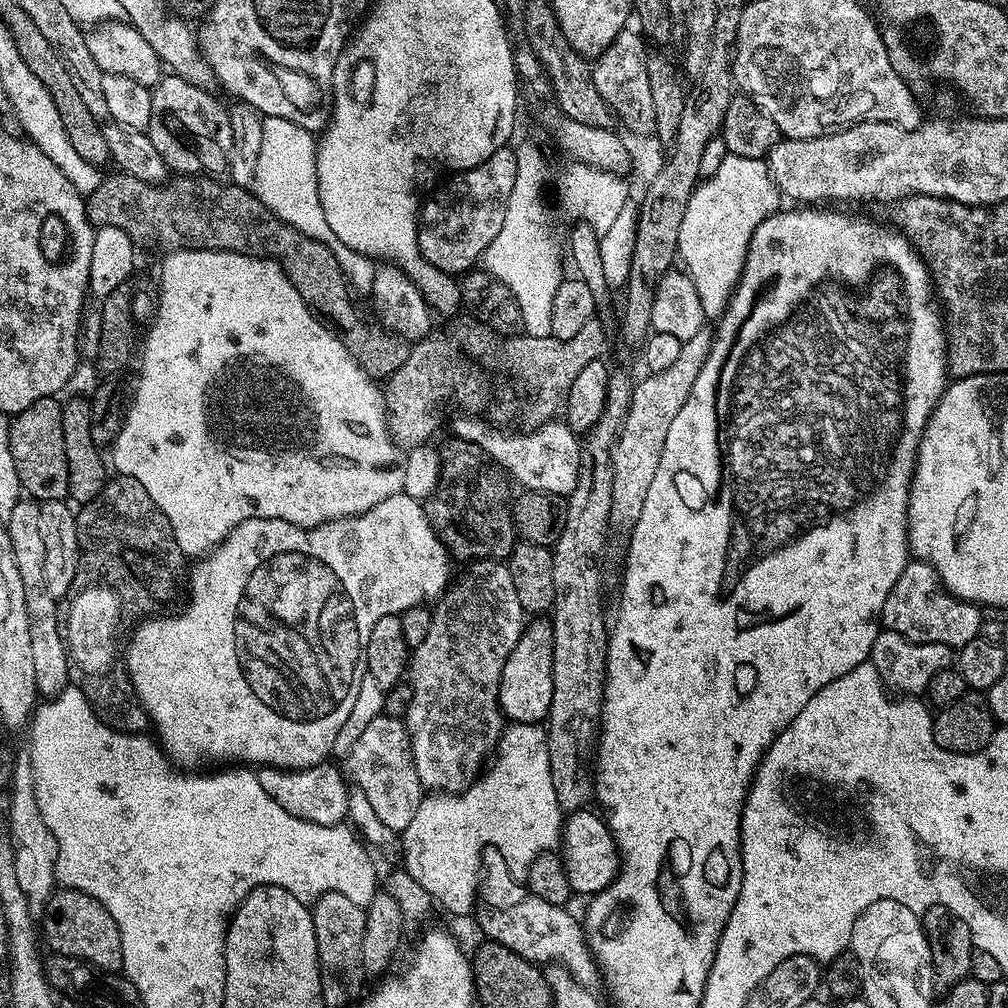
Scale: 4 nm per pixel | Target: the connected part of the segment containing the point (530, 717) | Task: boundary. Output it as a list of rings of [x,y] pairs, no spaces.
[[[532,618],[527,621],[524,633],[518,638],[510,658],[504,660],[498,702],[500,711],[509,721],[517,724],[534,724],[543,721],[552,705],[552,621]]]

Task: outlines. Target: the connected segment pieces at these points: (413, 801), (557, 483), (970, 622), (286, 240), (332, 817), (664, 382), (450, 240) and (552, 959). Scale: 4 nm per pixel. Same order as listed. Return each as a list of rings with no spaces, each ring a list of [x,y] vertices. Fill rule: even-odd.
[[[383,714],[374,717],[370,726],[366,726],[362,734],[358,734],[358,740],[350,746],[343,760],[342,768],[347,779],[356,790],[366,794],[367,801],[378,818],[394,833],[404,833],[422,799],[420,779],[414,770],[405,721]]]
[[[564,422],[544,425],[530,438],[494,437],[491,446],[494,448],[494,457],[502,465],[503,471],[510,474],[515,483],[517,480],[518,483],[524,484],[520,486],[530,492],[549,492],[567,498],[571,496],[582,471],[581,441],[577,433]]]
[[[919,558],[909,559],[898,582],[886,598],[886,606],[880,612],[883,627],[889,632],[902,634],[915,644],[938,642],[947,648],[959,650],[962,645],[977,639],[982,632],[981,609],[969,600],[959,600],[940,582],[932,564]]]
[[[121,171],[115,175],[105,175],[98,190],[87,193],[88,219],[93,225],[118,226],[133,242],[156,243],[163,250],[202,248],[205,252],[267,254],[279,263],[286,278],[290,278],[302,302],[338,330],[348,353],[369,376],[388,378],[403,366],[406,352],[400,349],[401,341],[388,334],[376,336],[367,318],[348,297],[346,272],[341,261],[340,264],[336,261],[333,249],[270,218],[268,209],[247,187],[231,182],[220,184],[224,182],[203,174],[185,175],[163,187],[147,184]]]
[[[332,762],[315,764],[309,768],[270,768],[261,767],[256,772],[262,790],[278,802],[290,814],[312,823],[334,825],[341,823],[348,815],[349,785],[345,775]],[[345,784],[345,785],[344,785]]]
[[[702,327],[689,340],[683,341],[678,350],[678,358],[672,365],[653,371],[644,381],[632,389],[630,406],[620,433],[616,435],[616,444],[612,448],[610,467],[612,470],[612,511],[618,517],[624,530],[630,530],[642,514],[646,502],[646,490],[650,490],[650,478],[658,468],[658,458],[666,442],[666,433],[670,431],[670,422],[682,408],[694,384],[694,378],[702,370],[706,358],[712,349],[713,333]]]
[[[511,147],[499,148],[486,162],[455,173],[452,180],[433,200],[422,204],[422,220],[416,237],[420,253],[438,270],[449,274],[464,272],[479,261],[484,251],[498,238],[502,222],[506,222],[508,199],[514,190],[514,178],[518,174],[516,153]]]
[[[511,879],[506,882],[500,886],[502,892],[481,885],[474,897],[474,913],[485,937],[514,950],[514,954],[537,966],[561,964],[583,988],[595,989],[602,977],[581,921],[570,918],[567,907],[542,902],[542,898],[528,891],[521,881]]]

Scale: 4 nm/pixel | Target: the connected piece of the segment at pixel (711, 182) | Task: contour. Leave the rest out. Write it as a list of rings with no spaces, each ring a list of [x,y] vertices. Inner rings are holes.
[[[729,154],[714,170],[714,174],[701,179],[696,185],[690,198],[690,206],[686,206],[686,218],[682,218],[682,230],[680,231],[679,259],[684,259],[686,274],[694,282],[698,292],[698,302],[701,313],[705,317],[719,317],[728,305],[728,300],[736,291],[736,283],[746,262],[748,247],[752,241],[754,230],[781,207],[782,193],[776,187],[772,176],[768,173],[768,165],[764,160],[754,158],[742,158]]]

